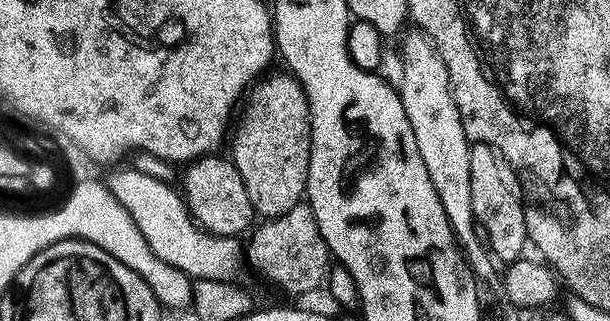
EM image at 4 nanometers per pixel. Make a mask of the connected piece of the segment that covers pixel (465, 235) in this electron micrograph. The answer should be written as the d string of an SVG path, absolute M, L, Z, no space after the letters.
M412 30L412 33L408 34L409 32L405 35L407 38L402 46L402 84L398 86L401 103L404 104L405 115L408 116L413 135L416 136L421 160L424 161L432 186L440 197L462 257L466 259L475 279L485 284L493 280L496 262L488 247L480 244L475 235L476 219L472 208L469 167L472 144L464 132L463 121L460 120L460 112L452 96L450 77L443 58L421 31Z

